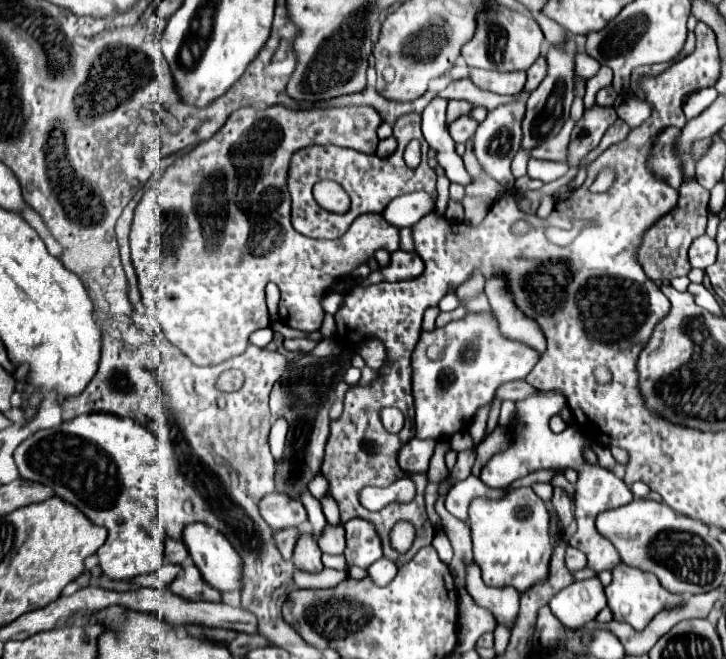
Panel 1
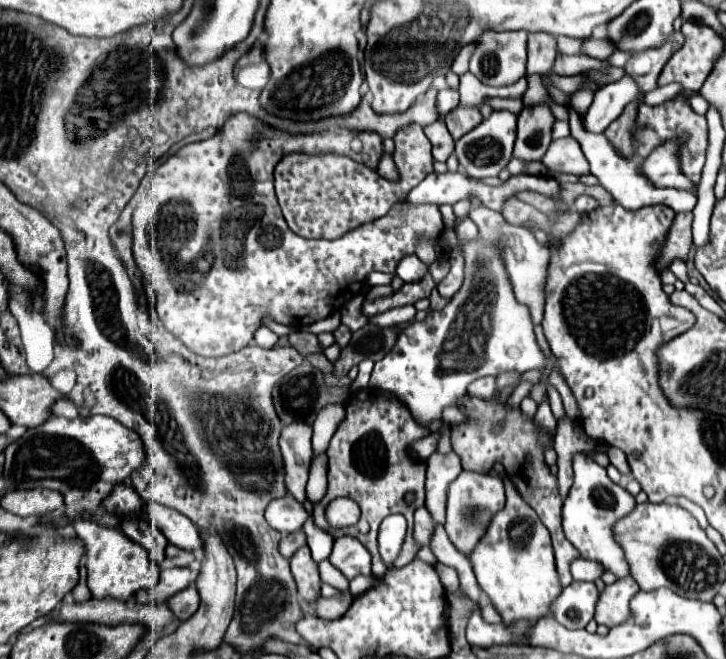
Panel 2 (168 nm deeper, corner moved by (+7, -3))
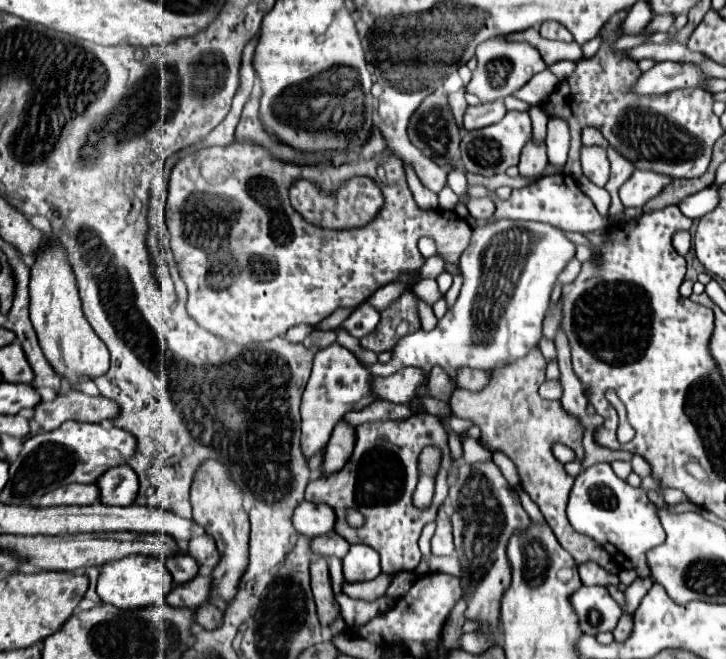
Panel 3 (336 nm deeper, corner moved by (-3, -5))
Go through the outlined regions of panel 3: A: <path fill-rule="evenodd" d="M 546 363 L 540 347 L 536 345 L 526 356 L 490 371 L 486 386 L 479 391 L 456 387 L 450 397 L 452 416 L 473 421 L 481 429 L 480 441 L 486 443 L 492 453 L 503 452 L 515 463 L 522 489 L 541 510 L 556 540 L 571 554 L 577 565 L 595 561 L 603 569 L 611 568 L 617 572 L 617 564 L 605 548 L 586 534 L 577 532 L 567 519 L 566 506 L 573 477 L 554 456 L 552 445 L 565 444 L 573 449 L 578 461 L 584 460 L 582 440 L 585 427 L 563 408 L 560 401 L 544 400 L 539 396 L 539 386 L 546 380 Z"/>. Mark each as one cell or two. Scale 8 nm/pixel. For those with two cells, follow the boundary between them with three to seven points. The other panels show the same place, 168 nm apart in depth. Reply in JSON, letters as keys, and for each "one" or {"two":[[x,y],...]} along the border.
{"A":"one"}

